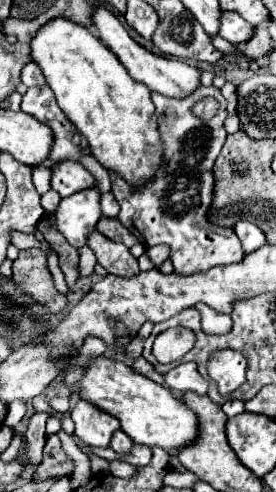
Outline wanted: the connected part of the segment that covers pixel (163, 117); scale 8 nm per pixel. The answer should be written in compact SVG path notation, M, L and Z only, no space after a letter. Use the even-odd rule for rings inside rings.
M199 87L187 99L171 99L159 93L151 93L151 99L157 107L159 131L163 139L165 163L159 169L159 175L147 183L141 191L133 193L127 183L115 173L111 173L111 193L117 197L121 205L119 221L145 245L169 245L171 261L175 273L193 275L207 271L215 265L239 263L243 259L243 249L239 237L233 229L215 227L207 221L207 209L213 197L213 163L225 143L223 121L227 117L225 97L217 87ZM205 97L213 97L219 101L219 111L211 119L199 119L191 107Z

